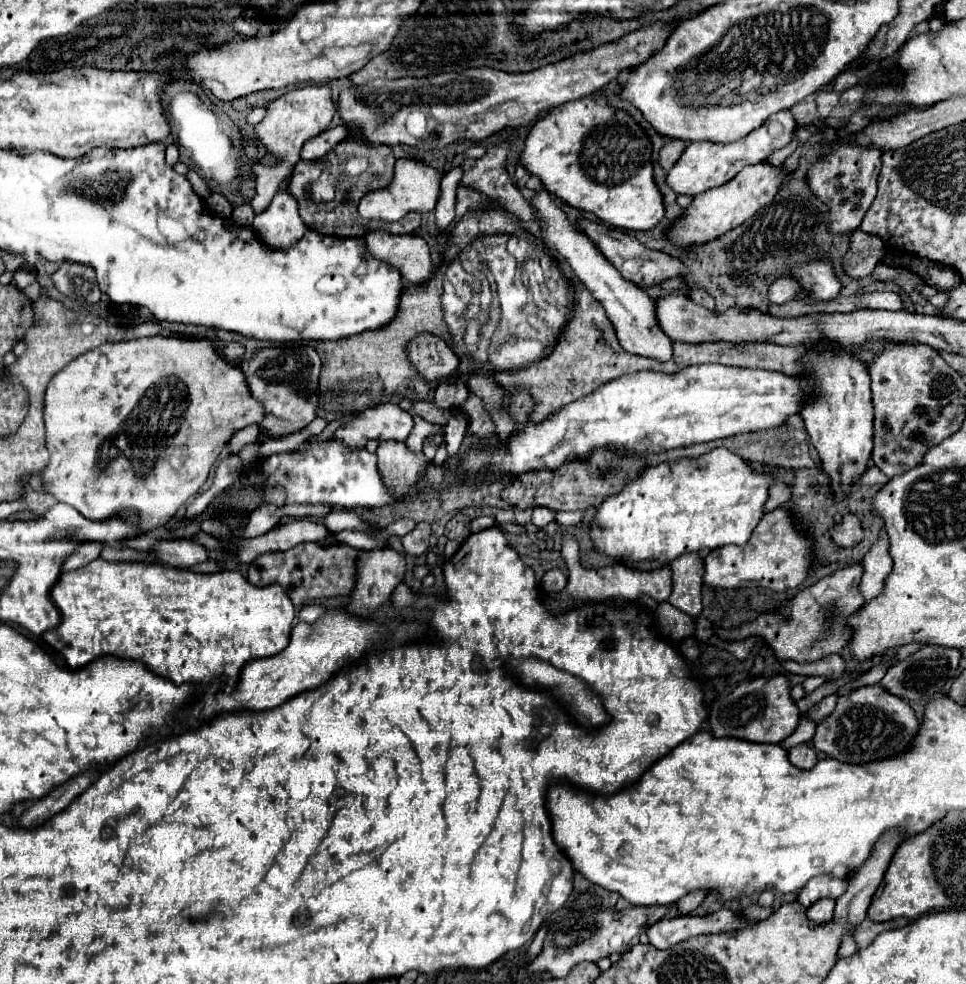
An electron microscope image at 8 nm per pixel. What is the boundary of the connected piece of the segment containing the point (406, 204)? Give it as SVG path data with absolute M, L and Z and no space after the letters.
M477 144L467 152L455 156L451 160L449 168L445 168L445 170L437 170L437 168L425 166L425 164L421 164L417 160L411 160L411 158L399 158L395 162L395 174L393 174L393 180L389 182L389 186L383 188L383 190L365 194L365 198L359 204L359 214L363 218L379 218L379 220L395 222L395 220L403 218L409 212L433 212L437 202L439 202L439 196L441 196L441 178L445 176L445 172L455 168L465 158L481 158L485 152L485 147Z

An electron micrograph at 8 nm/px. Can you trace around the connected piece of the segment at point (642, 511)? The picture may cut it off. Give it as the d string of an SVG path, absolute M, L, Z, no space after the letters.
M725 448L711 450L701 458L661 462L655 468L647 468L637 480L629 482L617 496L607 498L607 502L597 508L591 540L601 554L621 558L625 566L635 570L655 570L667 566L681 554L699 552L701 548L713 550L725 544L741 546L751 538L751 532L763 518L763 504L767 502L771 482L773 478L769 474L753 472L747 462Z

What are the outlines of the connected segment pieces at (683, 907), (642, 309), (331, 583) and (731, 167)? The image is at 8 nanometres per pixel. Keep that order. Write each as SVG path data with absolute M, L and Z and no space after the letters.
M697 890L697 892L691 892L689 896L685 896L685 898L681 898L681 902L677 904L677 908L679 908L679 914L693 914L697 908L699 908L699 904L709 896L711 892L705 892L705 890Z
M543 190L535 196L533 206L539 212L539 226L541 226L541 234L543 238L553 244L557 248L557 252L561 254L561 258L565 258L569 262L569 266L573 268L575 276L585 284L585 288L593 294L593 298L605 308L605 314L609 316L619 344L637 356L645 356L645 358L655 358L657 362L667 362L673 356L673 342L671 338L665 336L665 332L661 330L661 326L657 326L657 316L653 314L653 298L649 298L645 294L645 290L641 290L637 284L625 280L611 264L607 258L603 258L603 254L597 250L597 246L593 246L593 242L589 238L585 238L585 234L581 234L575 226L571 226L563 214L561 208L555 206L555 202L551 200L551 196Z
M307 542L287 552L267 552L257 556L249 564L249 582L255 586L279 584L289 594L295 606L305 606L321 598L349 596L357 582L357 560L359 560L359 550L347 544L321 548L315 542Z
M789 110L777 112L763 126L759 126L759 130L755 130L753 134L749 134L743 140L737 140L733 144L715 144L715 142L687 144L687 148L683 150L677 164L667 172L665 182L675 194L689 194L689 196L701 194L709 188L717 188L717 186L727 184L729 180L733 180L741 172L741 168L761 162L773 150L785 148L791 142L791 138L793 138L791 112Z

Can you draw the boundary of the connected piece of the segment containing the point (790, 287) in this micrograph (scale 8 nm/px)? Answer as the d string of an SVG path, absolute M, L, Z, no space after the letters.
M781 278L781 280L777 280L777 282L771 284L771 288L769 288L769 300L773 304L783 304L783 302L789 302L789 300L801 296L803 292L805 292L805 288L799 286L799 284L795 284L795 280Z

